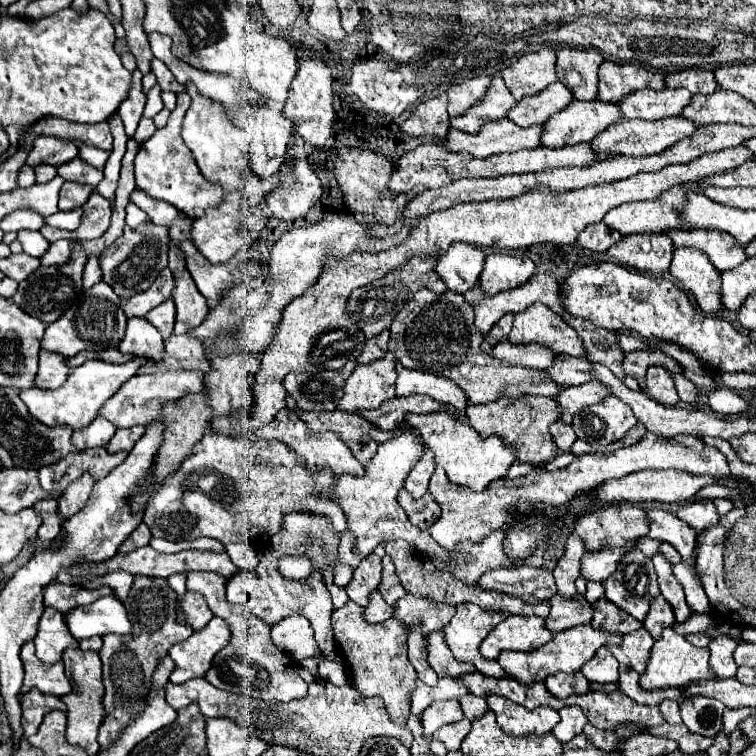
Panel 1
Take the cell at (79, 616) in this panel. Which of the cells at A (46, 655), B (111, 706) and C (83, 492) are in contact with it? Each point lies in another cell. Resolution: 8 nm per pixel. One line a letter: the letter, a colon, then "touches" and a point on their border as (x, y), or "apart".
A: touches (68, 628)
B: touches (130, 624)
C: apart

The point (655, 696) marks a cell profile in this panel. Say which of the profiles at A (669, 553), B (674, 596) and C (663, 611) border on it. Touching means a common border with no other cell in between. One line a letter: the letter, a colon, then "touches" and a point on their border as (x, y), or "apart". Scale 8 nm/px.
A: apart
B: apart
C: apart

